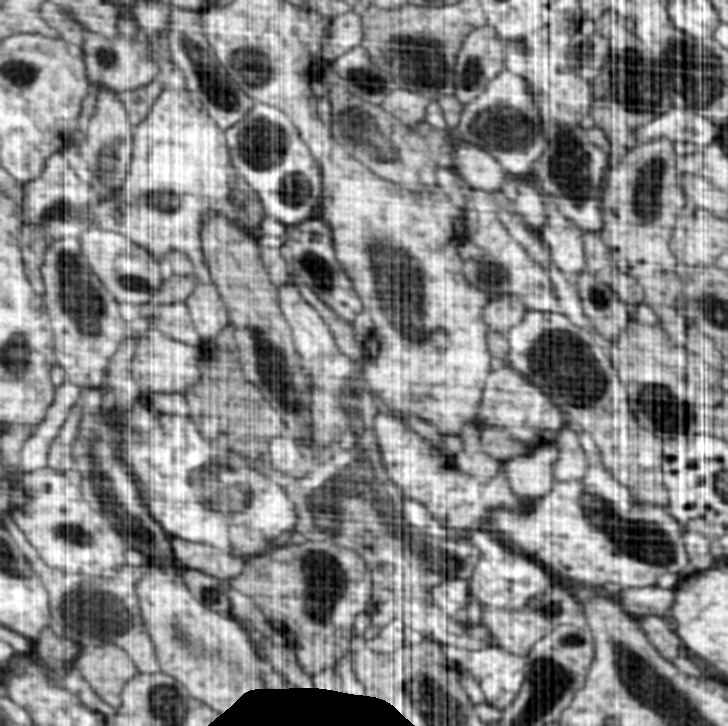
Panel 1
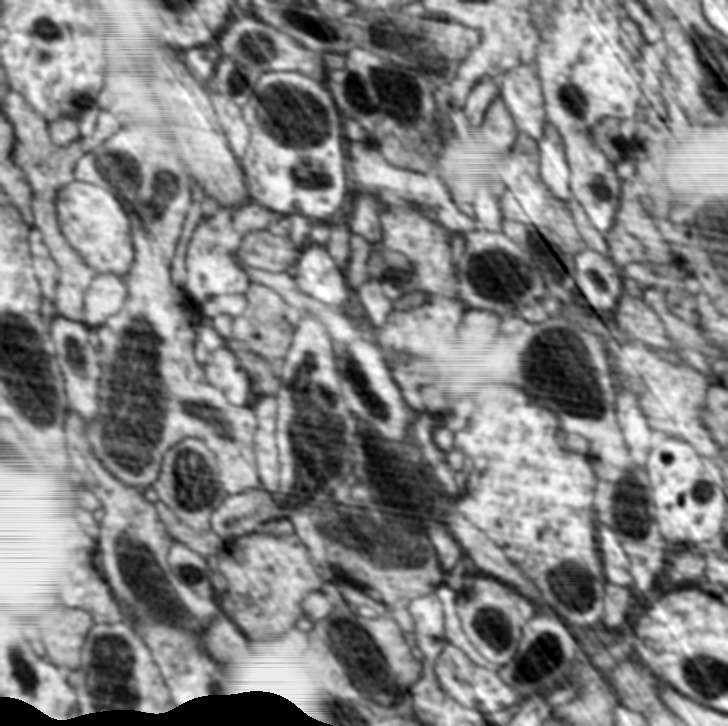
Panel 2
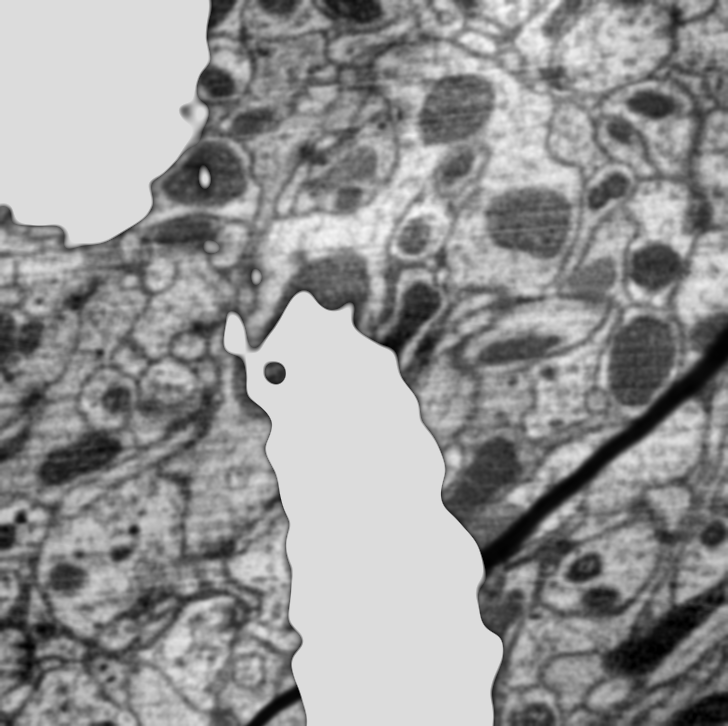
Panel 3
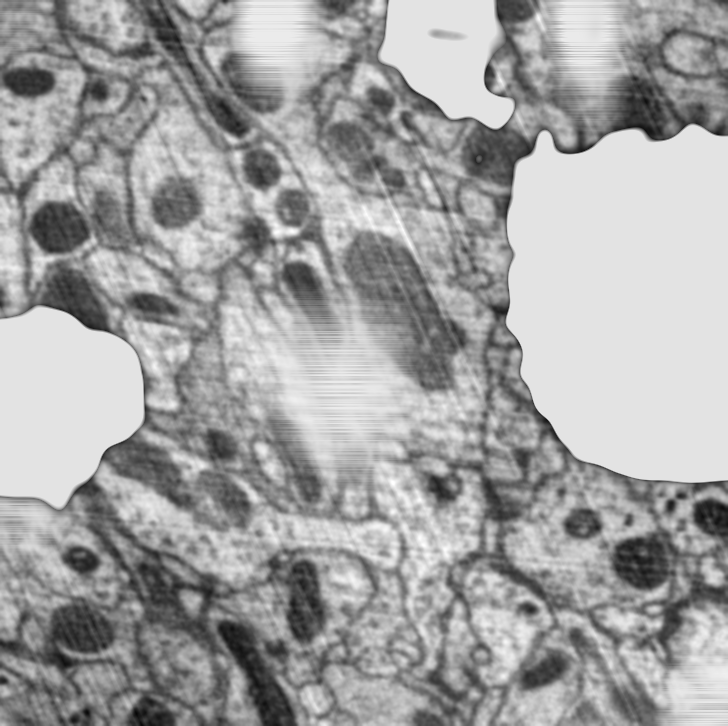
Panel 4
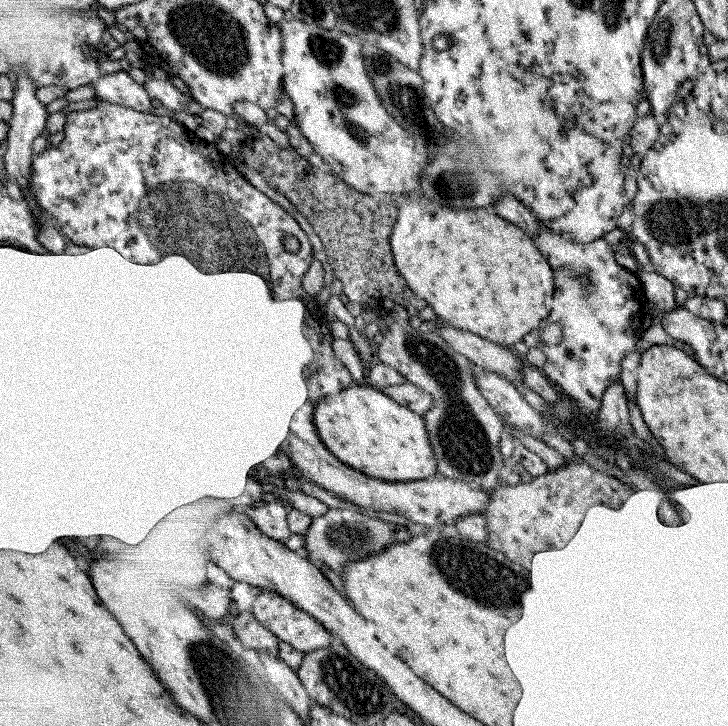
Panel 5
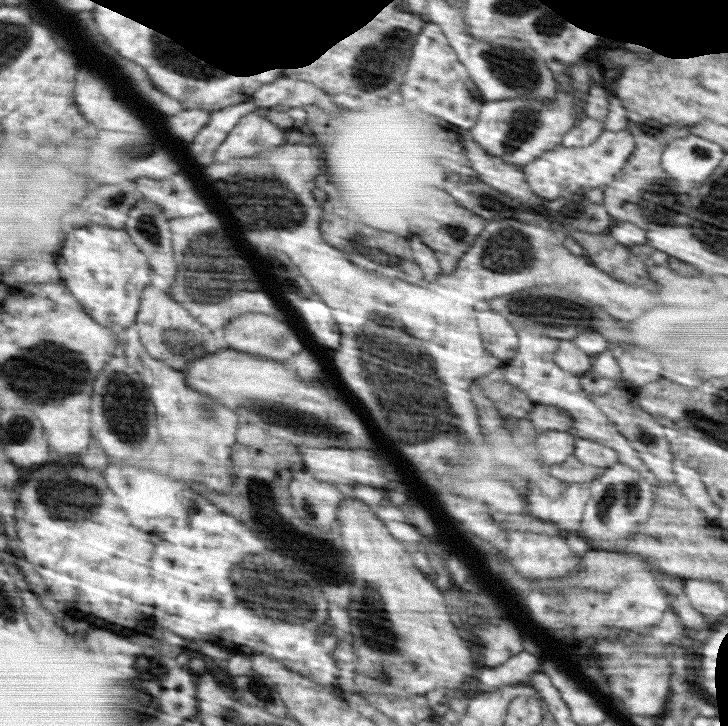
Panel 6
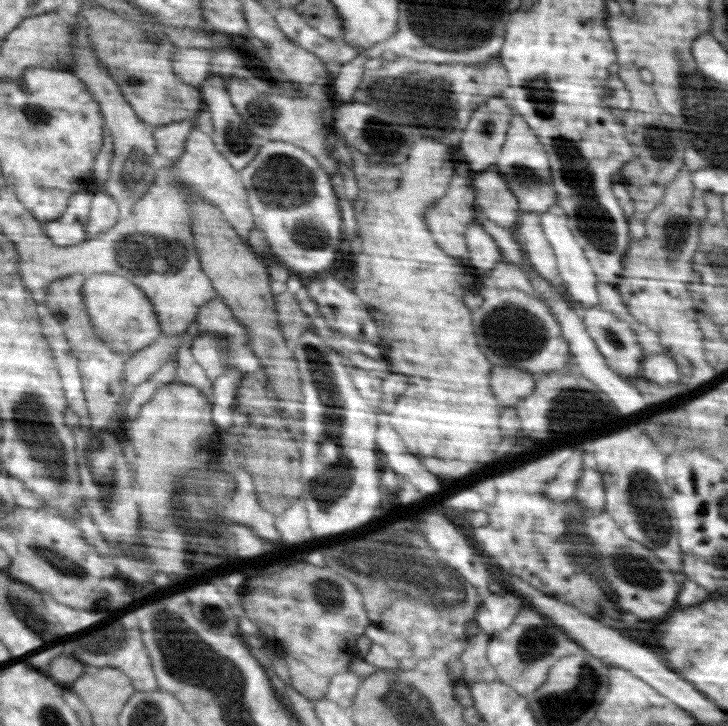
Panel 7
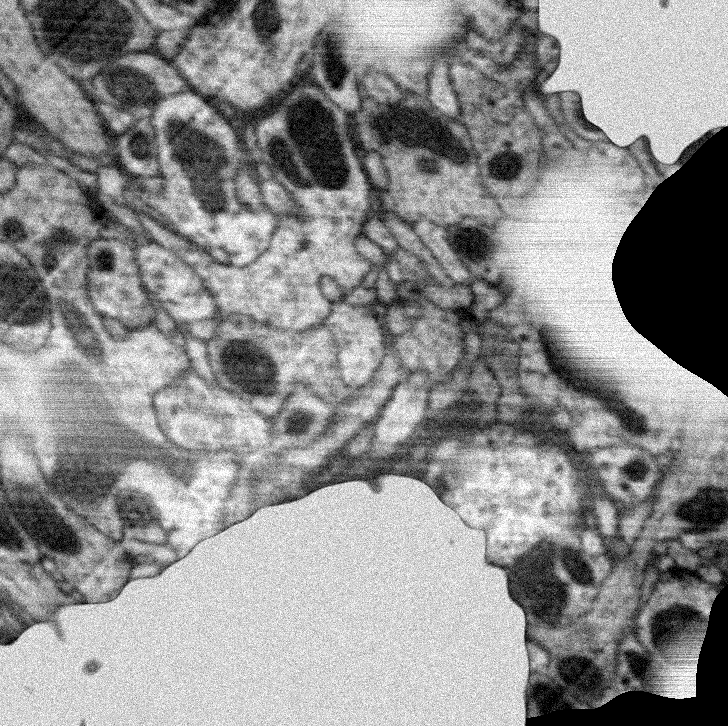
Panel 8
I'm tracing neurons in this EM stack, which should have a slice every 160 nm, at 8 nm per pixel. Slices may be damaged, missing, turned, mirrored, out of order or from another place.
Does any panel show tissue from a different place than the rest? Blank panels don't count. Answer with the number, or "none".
5

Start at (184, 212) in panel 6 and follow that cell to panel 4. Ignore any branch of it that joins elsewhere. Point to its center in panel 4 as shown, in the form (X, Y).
(122, 130)

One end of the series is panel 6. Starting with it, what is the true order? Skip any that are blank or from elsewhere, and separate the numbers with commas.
6, 3, 4, 1, 7, 2, 8

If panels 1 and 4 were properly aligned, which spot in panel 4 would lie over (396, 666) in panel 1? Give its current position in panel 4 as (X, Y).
(378, 688)

